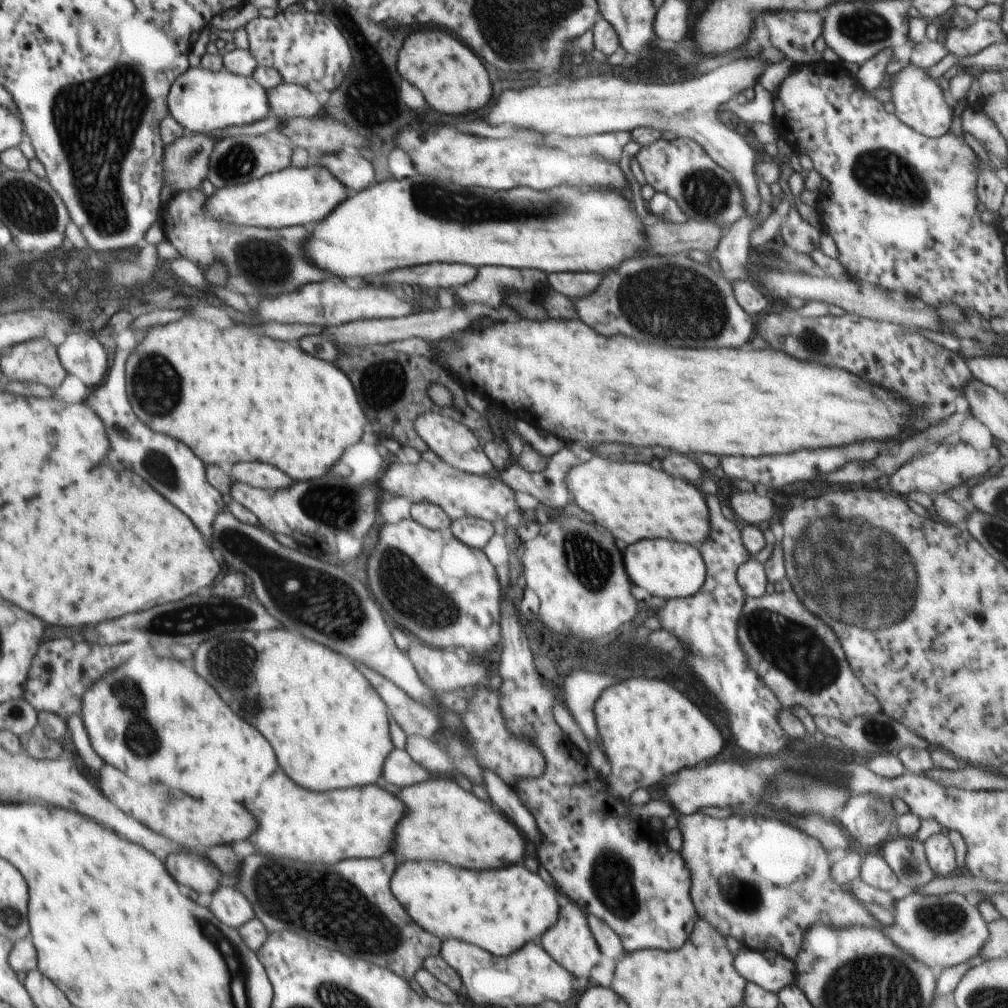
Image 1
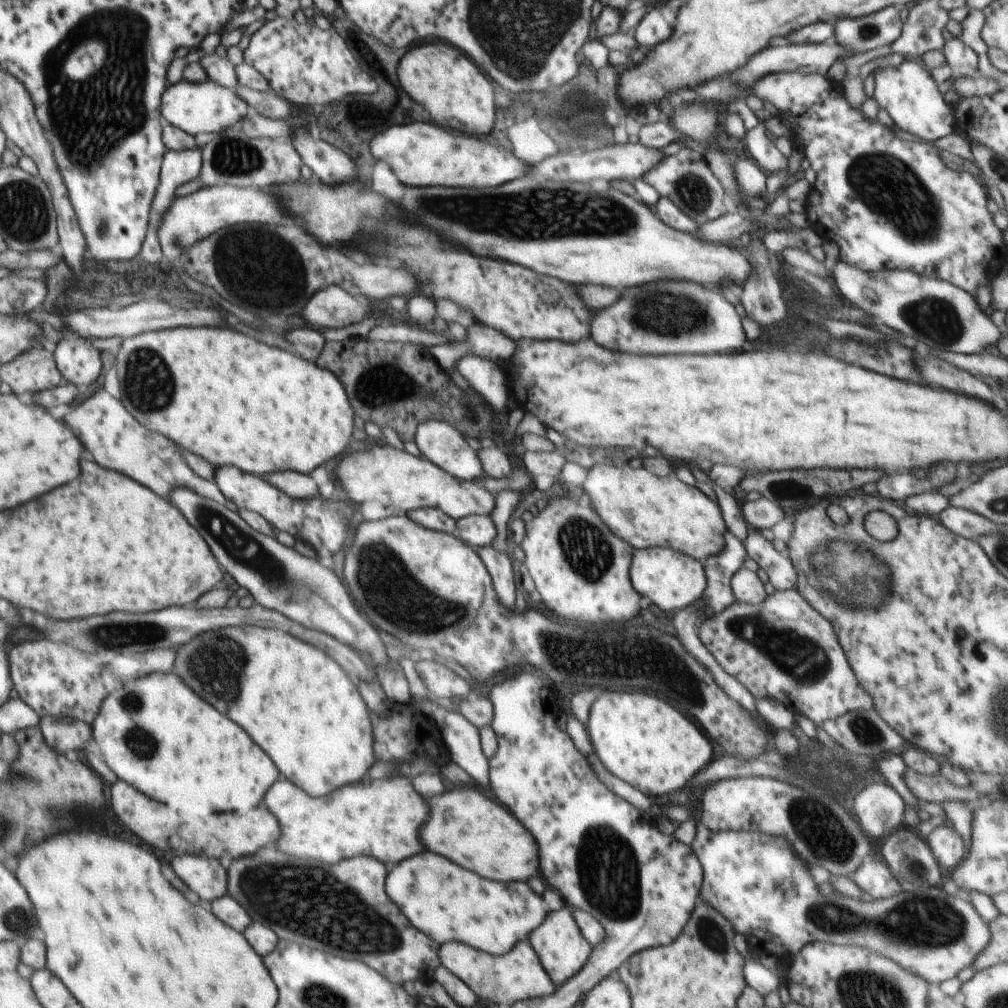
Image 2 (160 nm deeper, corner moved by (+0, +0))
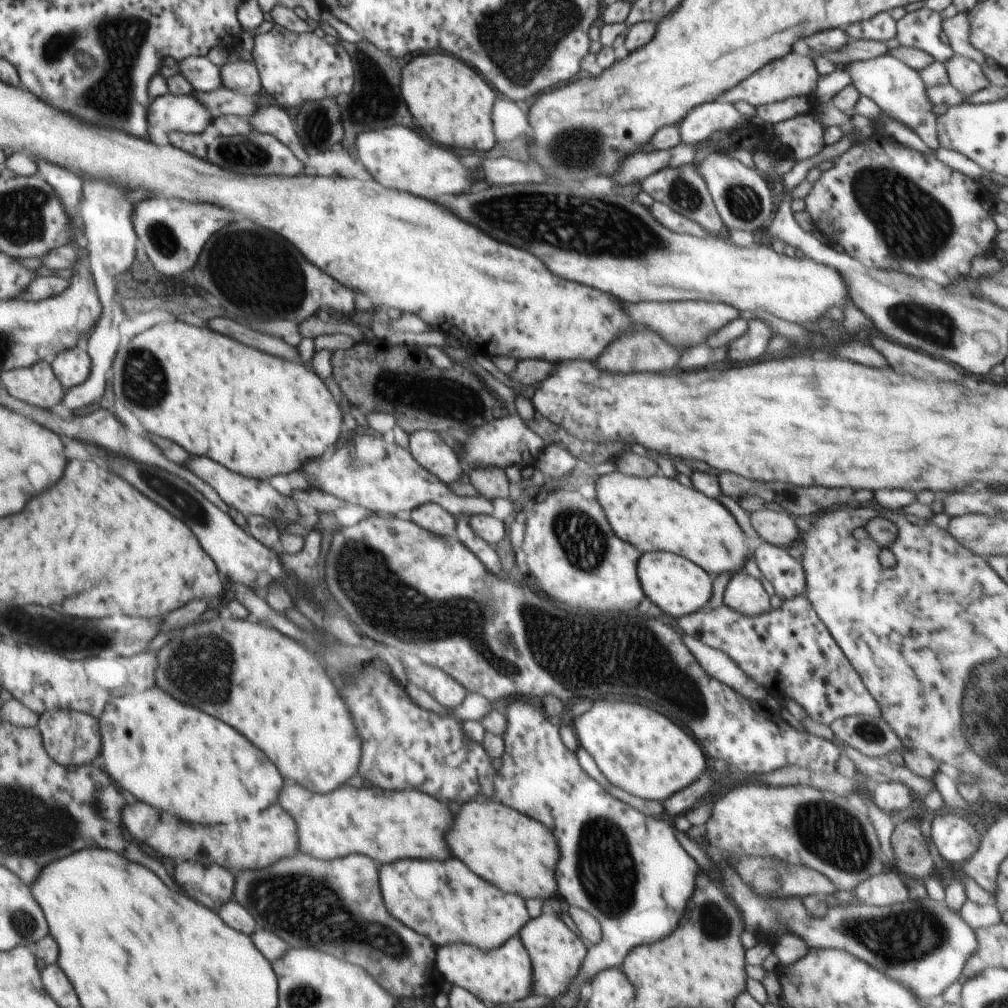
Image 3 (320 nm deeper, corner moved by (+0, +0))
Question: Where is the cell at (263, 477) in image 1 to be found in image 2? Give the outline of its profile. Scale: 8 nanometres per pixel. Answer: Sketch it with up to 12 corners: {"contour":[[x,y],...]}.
{"contour":[[284,471],[264,478],[292,498],[311,499],[319,488],[310,475]]}

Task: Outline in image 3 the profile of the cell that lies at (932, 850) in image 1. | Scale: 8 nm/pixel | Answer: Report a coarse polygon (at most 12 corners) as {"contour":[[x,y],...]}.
{"contour":[[954,813],[934,816],[930,836],[938,854],[960,868],[983,836]]}

